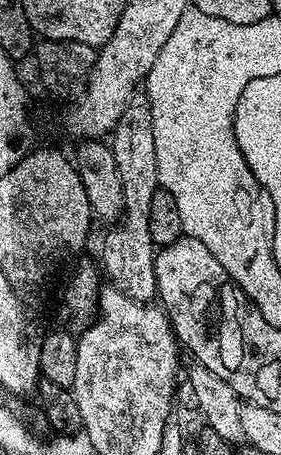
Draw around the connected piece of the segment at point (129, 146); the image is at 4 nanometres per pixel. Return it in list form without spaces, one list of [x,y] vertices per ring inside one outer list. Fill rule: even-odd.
[[[146,95],[132,96],[131,103],[125,106],[114,132],[110,133],[109,145],[116,159],[120,174],[121,190],[124,192],[122,216],[115,228],[103,240],[102,271],[109,279],[110,287],[121,290],[129,298],[146,304],[156,299],[155,273],[153,265],[157,245],[151,241],[149,230],[149,210],[153,194],[159,186],[157,174],[157,146],[153,146],[153,114]]]

